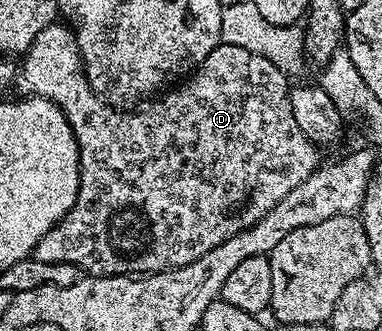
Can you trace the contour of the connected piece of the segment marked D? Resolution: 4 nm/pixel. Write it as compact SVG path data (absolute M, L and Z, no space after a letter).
M64 22L48 23L33 38L29 48L24 51L22 59L25 59L19 63L19 87L21 83L22 89L25 90L22 92L29 97L50 99L67 117L79 149L79 189L75 205L71 205L69 212L42 237L32 253L32 258L44 263L70 263L89 277L94 275L140 277L182 267L203 257L203 253L215 249L215 245L227 241L231 236L245 231L248 227L254 227L263 217L267 217L267 213L271 213L271 209L275 209L275 205L279 205L279 201L283 201L283 197L287 197L287 193L291 193L291 189L295 189L295 185L303 185L303 181L307 181L307 177L311 177L311 173L316 171L322 162L322 152L316 142L308 139L295 121L295 113L291 109L289 100L290 76L272 64L267 57L240 48L239 45L218 43L188 77L170 86L160 97L136 109L115 108L89 88L77 38L73 28Z

